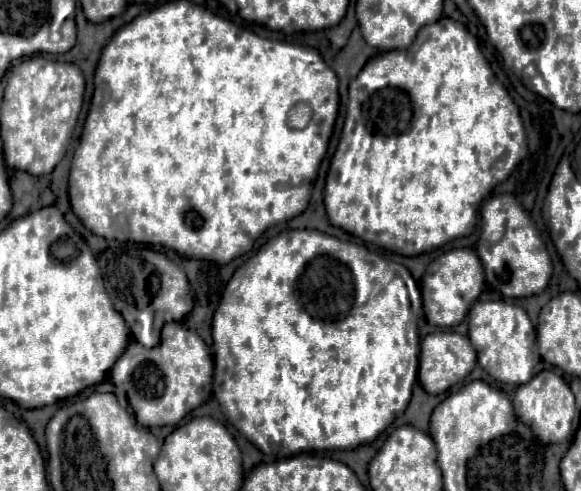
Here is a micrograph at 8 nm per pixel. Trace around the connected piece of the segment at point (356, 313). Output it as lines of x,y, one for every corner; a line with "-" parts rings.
288,230
272,238
258,250
246,264
242,264
230,278
222,302
214,312
212,322
211,351
214,357
213,396
221,406
226,418
264,454
274,458
288,458
304,450
336,450
356,448
360,444
374,442
384,432
400,410
406,410
417,380
420,352
418,318
422,315
422,297
419,285
402,264
386,261
370,252
366,246
339,240
318,230

